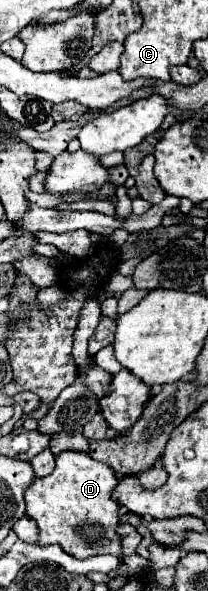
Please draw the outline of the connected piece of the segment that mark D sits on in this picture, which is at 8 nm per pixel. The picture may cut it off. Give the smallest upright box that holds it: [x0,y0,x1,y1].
[24,451,120,559]

